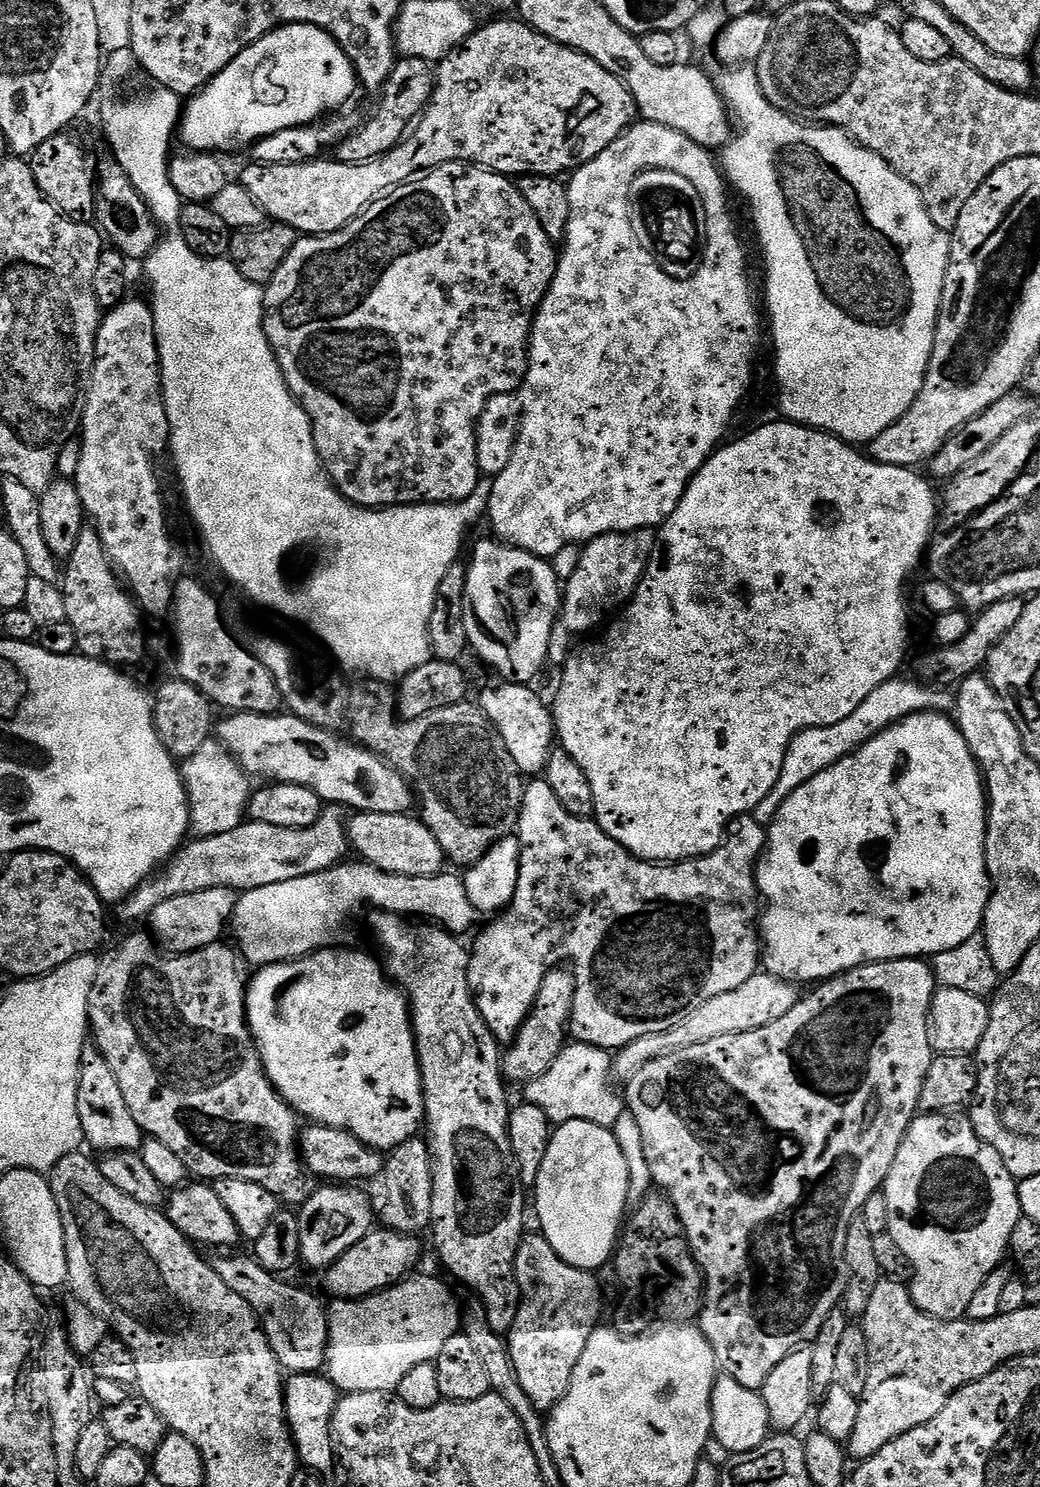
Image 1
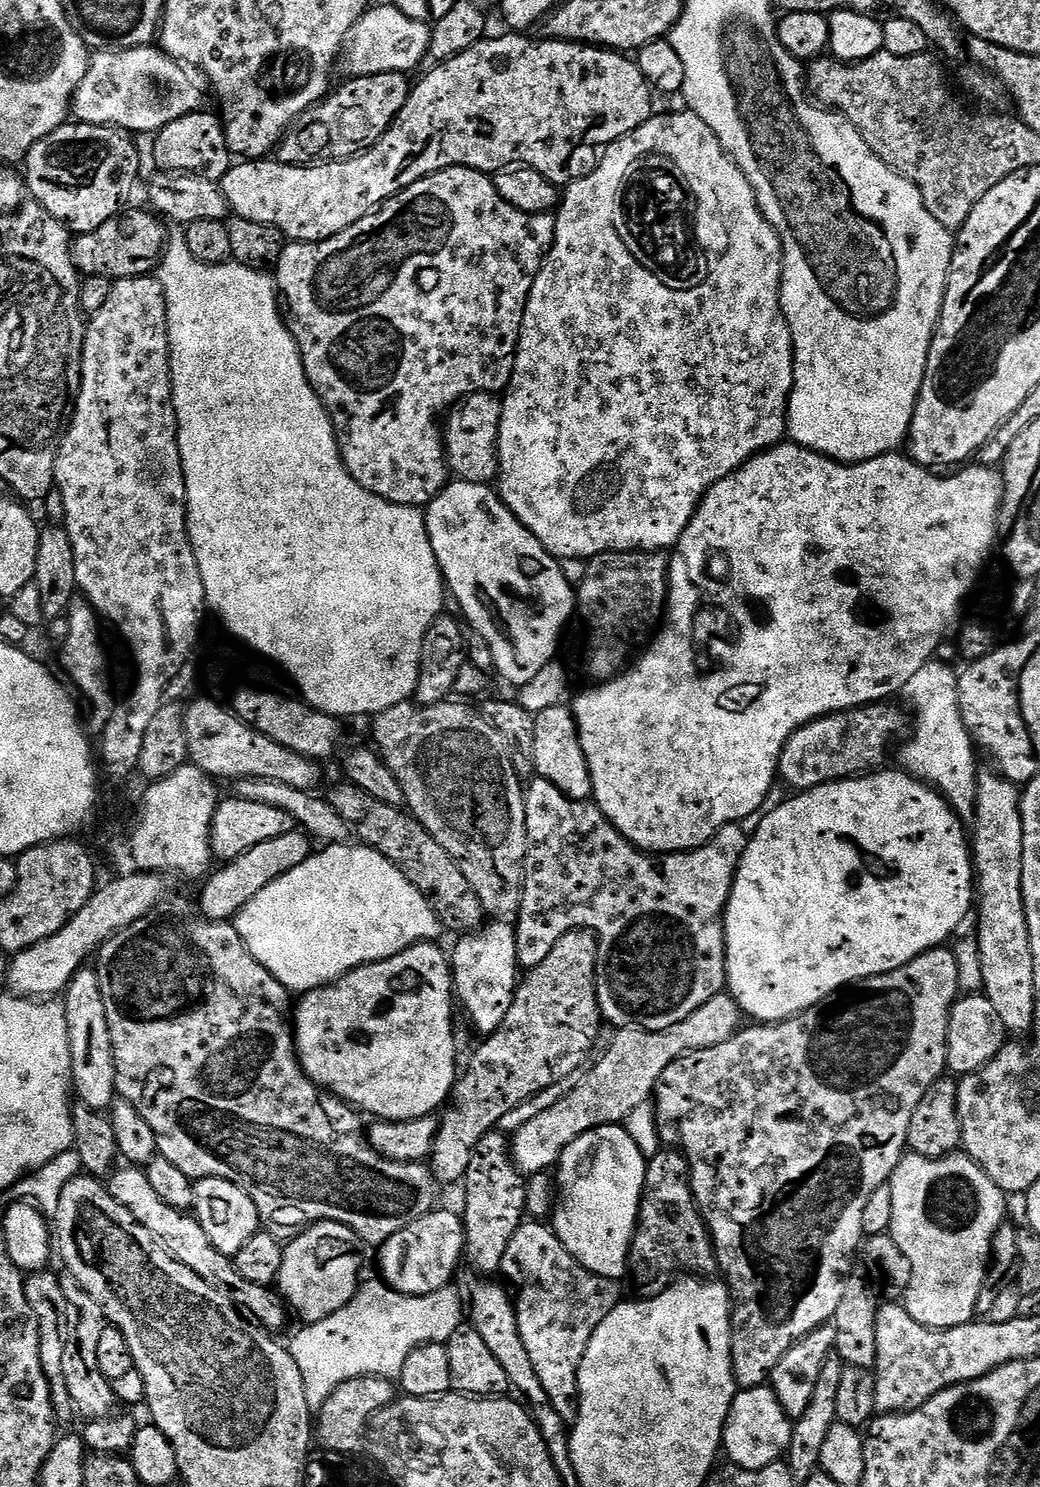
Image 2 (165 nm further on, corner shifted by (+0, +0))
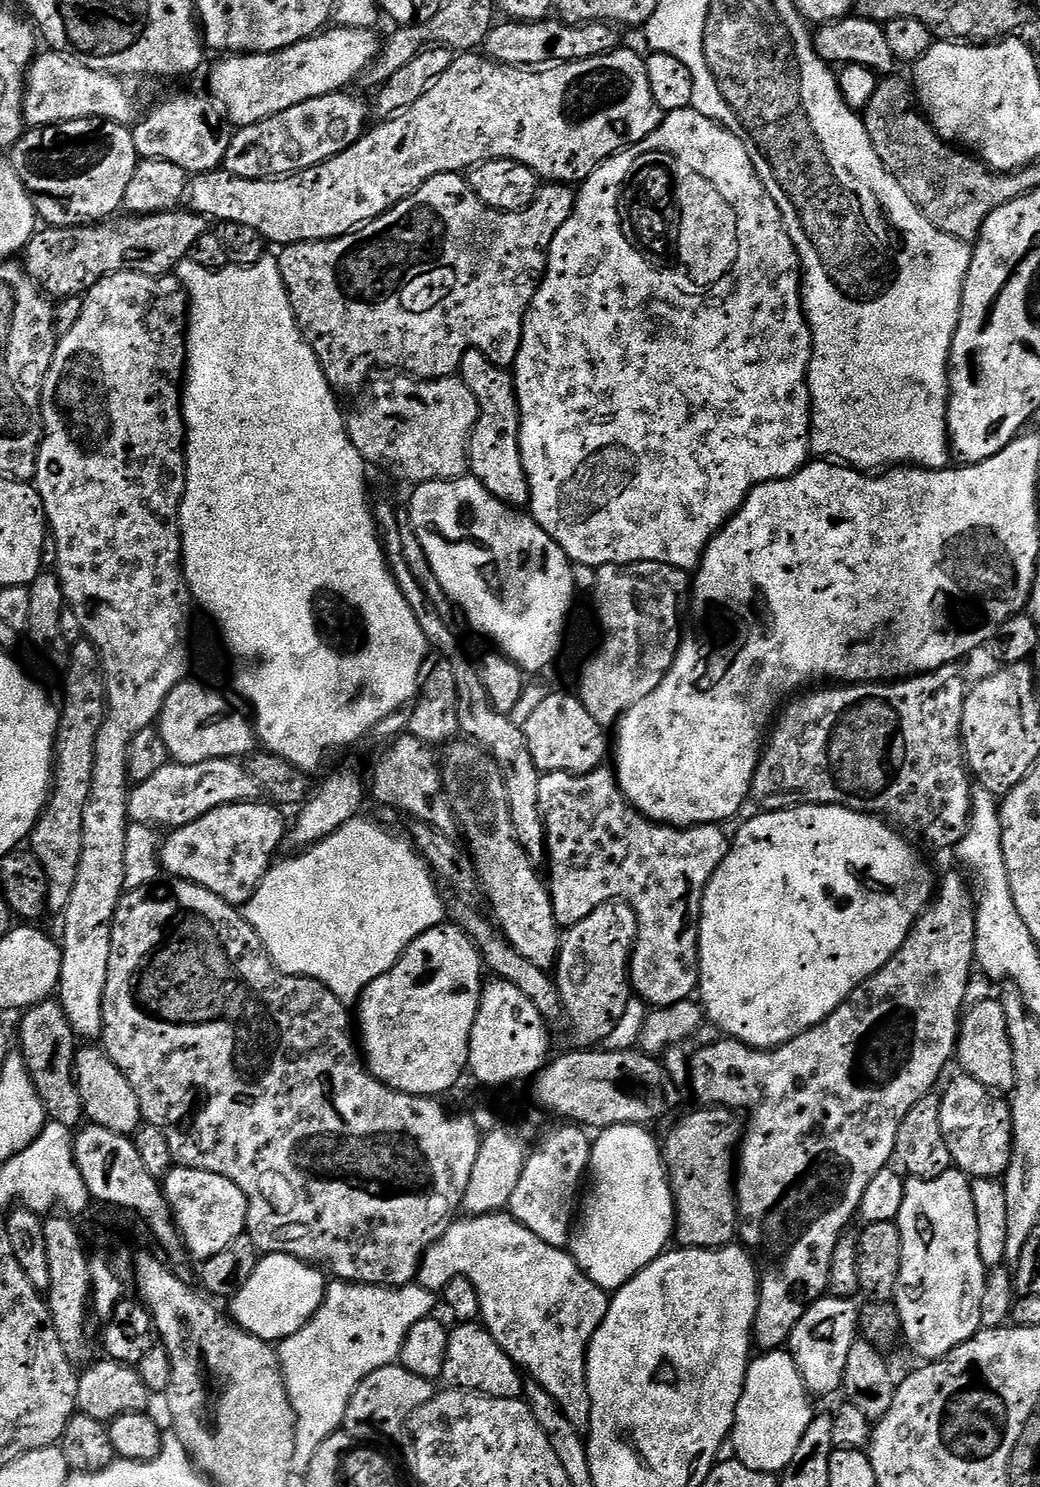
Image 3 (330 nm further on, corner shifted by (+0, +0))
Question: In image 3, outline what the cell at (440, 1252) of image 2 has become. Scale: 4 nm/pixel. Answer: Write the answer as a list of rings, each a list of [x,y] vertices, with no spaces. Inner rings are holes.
[[[504,1210],[490,1212],[486,1216],[453,1220],[444,1237],[426,1250],[424,1260],[420,1263],[418,1283],[420,1287],[440,1294],[448,1283],[461,1275],[474,1286],[483,1323],[498,1346],[502,1346],[517,1368],[542,1386],[542,1390],[546,1390],[554,1402],[558,1402],[562,1414],[566,1414],[576,1428],[587,1429],[592,1409],[588,1393],[588,1347],[608,1313],[609,1293],[599,1288],[576,1265],[571,1251],[542,1242],[538,1234],[526,1230],[526,1226],[522,1226]]]

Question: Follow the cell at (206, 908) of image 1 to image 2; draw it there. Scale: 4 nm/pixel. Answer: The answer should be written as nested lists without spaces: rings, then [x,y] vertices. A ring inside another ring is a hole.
[[[300,830],[290,831],[278,838],[269,838],[266,842],[258,842],[258,846],[248,849],[238,858],[221,863],[220,869],[216,868],[203,881],[204,889],[200,892],[200,900],[198,899],[199,915],[205,920],[231,921],[240,913],[242,906],[250,902],[250,898],[262,894],[262,890],[270,886],[270,882],[294,870],[294,866],[302,866],[302,862],[306,862],[313,851],[312,837]]]

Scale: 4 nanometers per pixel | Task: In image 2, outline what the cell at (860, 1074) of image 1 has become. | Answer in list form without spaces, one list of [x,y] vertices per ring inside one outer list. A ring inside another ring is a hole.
[[[948,946],[931,948],[929,952],[906,962],[906,966],[841,988],[820,1004],[815,1004],[810,1010],[799,1012],[788,1020],[779,1020],[777,1024],[757,1023],[752,1026],[756,1028],[745,1027],[718,1046],[679,1056],[660,1075],[660,1083],[656,1085],[654,1093],[656,1120],[660,1123],[665,1138],[672,1143],[669,1145],[678,1146],[679,1151],[688,1158],[690,1183],[696,1196],[696,1205],[708,1223],[712,1241],[716,1245],[719,1267],[728,1275],[726,1283],[732,1298],[732,1373],[737,1389],[767,1385],[774,1366],[782,1362],[786,1350],[794,1347],[815,1328],[829,1323],[838,1310],[842,1290],[853,1275],[852,1259],[858,1256],[866,1239],[862,1226],[866,1201],[870,1199],[870,1194],[874,1194],[874,1190],[878,1190],[878,1186],[891,1180],[892,1171],[906,1154],[910,1118],[914,1118],[914,1110],[918,1102],[922,1102],[922,1094],[926,1094],[926,1090],[930,1090],[930,1086],[934,1086],[934,1082],[945,1075],[948,1066],[950,1014],[961,992],[958,963],[955,962],[953,949]]]

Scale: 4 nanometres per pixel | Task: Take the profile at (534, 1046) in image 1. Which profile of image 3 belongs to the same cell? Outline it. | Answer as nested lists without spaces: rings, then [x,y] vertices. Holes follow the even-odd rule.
[[[611,900],[561,935],[554,979],[566,1005],[567,1019],[572,1019],[572,1032],[580,1043],[577,1045],[603,1045],[600,1043],[627,1014],[628,999],[634,996],[628,979],[628,961],[637,934],[638,922],[632,907],[624,900]]]

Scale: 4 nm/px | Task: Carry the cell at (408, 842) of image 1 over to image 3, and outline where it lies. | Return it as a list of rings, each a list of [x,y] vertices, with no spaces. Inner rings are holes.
[[[214,758],[210,762],[197,764],[177,764],[169,762],[158,770],[158,774],[146,778],[146,782],[135,785],[128,794],[128,818],[133,824],[159,826],[164,830],[175,830],[210,814],[210,810],[218,810],[231,804],[250,804],[261,799],[262,793],[258,782],[250,775],[247,767],[239,759]]]

